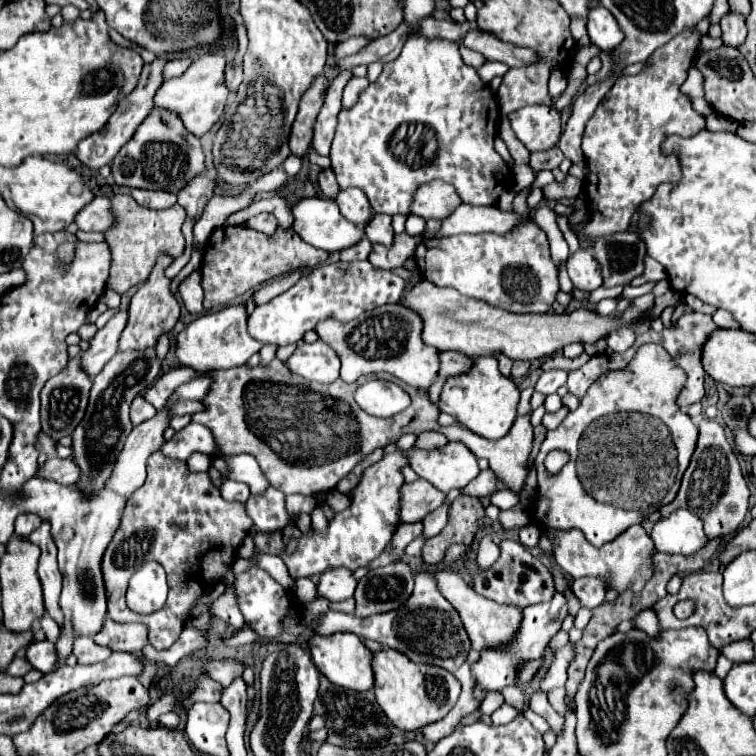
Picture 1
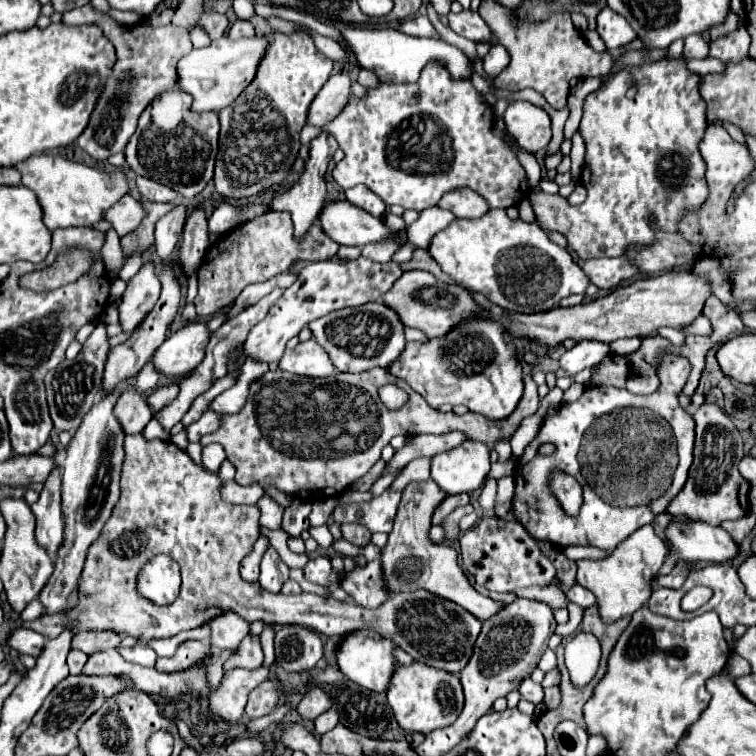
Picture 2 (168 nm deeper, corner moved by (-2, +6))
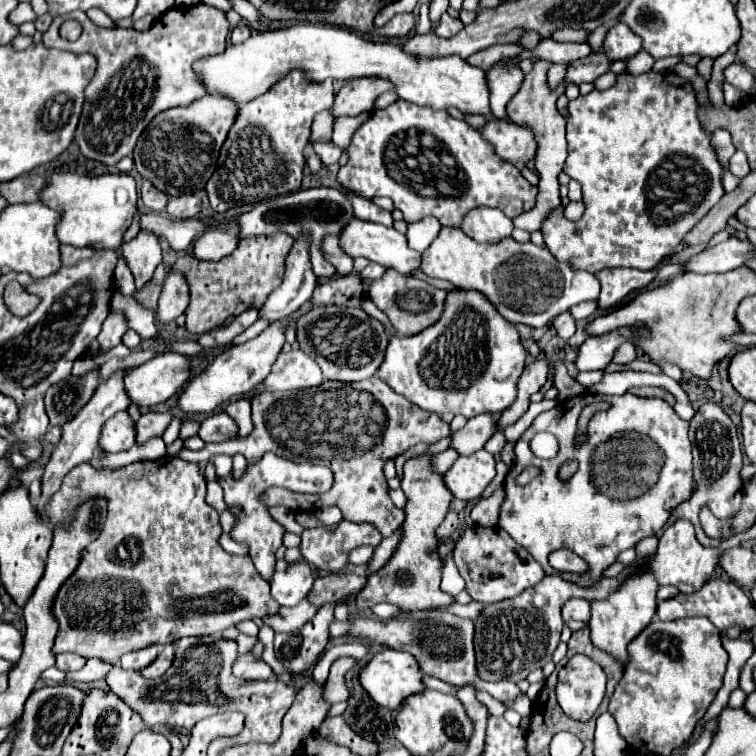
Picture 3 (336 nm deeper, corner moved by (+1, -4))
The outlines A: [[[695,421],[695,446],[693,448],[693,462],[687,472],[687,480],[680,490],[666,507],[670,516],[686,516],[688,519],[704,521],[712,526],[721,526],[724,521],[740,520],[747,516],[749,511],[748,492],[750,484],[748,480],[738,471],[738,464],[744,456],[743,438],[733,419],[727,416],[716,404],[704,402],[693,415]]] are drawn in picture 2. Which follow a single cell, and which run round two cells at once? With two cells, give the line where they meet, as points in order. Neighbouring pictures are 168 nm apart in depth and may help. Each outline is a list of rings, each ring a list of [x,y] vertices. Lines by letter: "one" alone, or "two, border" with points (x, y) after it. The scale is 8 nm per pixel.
A: one

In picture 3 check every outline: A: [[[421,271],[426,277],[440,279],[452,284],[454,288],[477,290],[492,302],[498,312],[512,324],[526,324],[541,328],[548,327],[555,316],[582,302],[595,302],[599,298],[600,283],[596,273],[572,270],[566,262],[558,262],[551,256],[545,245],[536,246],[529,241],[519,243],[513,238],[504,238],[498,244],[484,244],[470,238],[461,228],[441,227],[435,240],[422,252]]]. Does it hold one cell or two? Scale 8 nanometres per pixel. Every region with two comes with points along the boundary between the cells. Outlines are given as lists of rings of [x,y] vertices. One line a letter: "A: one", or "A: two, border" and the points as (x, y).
A: one

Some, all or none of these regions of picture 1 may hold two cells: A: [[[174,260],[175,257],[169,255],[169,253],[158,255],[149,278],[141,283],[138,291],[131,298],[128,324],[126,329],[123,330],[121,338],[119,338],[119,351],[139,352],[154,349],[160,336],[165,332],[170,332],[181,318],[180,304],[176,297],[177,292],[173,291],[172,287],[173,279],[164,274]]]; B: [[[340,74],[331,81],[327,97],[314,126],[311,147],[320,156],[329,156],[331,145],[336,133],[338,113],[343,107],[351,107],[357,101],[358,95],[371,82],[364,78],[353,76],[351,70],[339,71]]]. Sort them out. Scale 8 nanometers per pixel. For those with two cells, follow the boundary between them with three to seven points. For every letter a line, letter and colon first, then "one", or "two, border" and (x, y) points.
A: one
B: two, border (352, 75), (346, 81), (342, 90), (342, 107)

